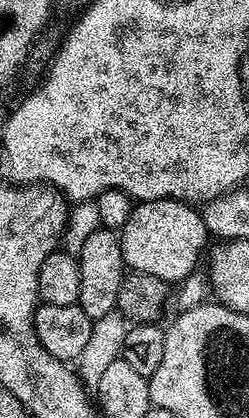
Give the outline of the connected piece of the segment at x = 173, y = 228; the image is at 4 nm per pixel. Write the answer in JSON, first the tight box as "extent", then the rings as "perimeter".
{"extent":[119,198,211,284],"perimeter":[[[164,198],[137,202],[130,212],[130,219],[119,231],[119,237],[123,260],[130,271],[158,277],[168,284],[181,284],[198,269],[197,261],[201,253],[202,258],[206,253],[205,241],[210,241],[211,235],[200,209],[180,202],[178,198]]]}

